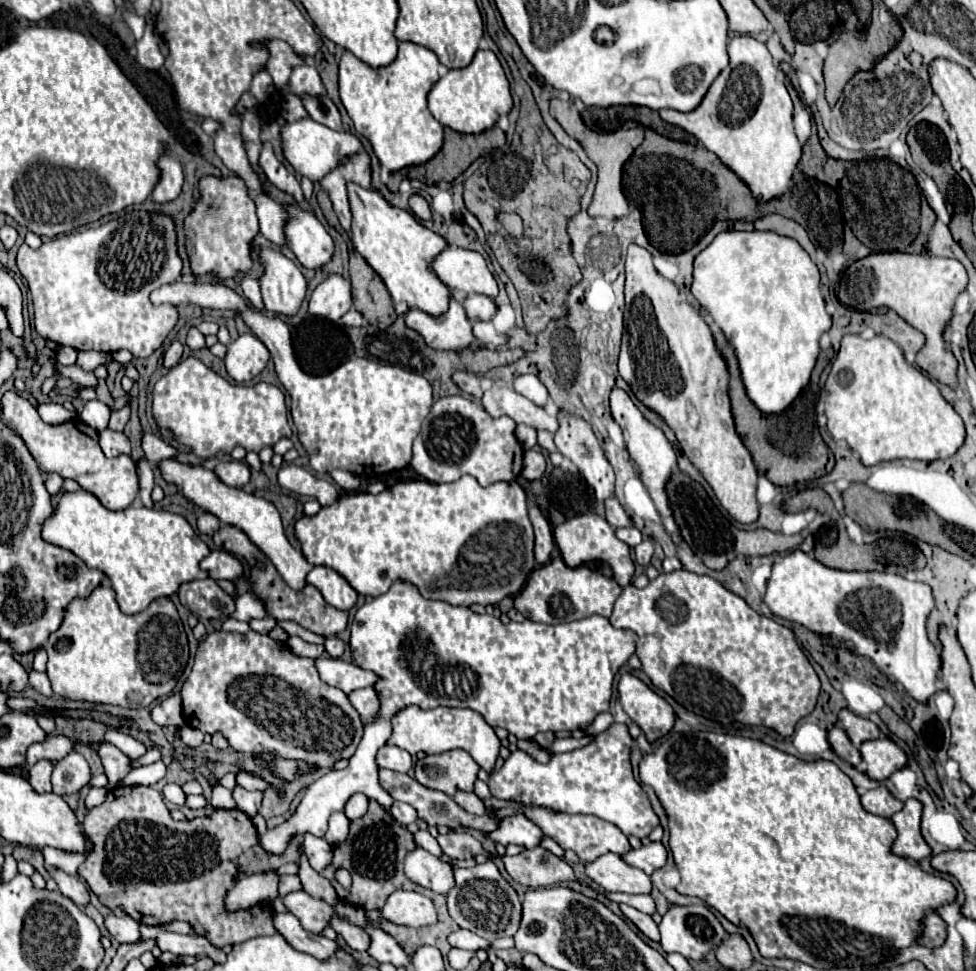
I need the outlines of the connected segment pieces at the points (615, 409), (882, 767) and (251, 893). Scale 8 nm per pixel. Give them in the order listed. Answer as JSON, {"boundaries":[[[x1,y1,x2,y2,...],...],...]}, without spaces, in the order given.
{"boundaries":[[[615,387,611,391,611,395,609,395,609,403,611,403,611,415,617,421,617,425,621,427,621,431,623,431,627,453,633,459,633,463,637,465,641,481,647,487,647,491,649,491,649,495,651,495,651,499,653,499,653,503,655,503,655,507,659,511,659,515,663,519,665,529,669,533,679,533,679,527,673,521,673,515,671,515,671,509,669,509,669,503,667,503,667,493,665,493,665,483,667,483,673,467,677,465,677,457,675,457,675,451,673,451,671,443,667,441,665,433,659,427,655,427,651,421,647,421,643,417,643,413,635,407,631,397,623,389]],[[875,739,865,741,861,745,861,757,867,763,867,775,877,781,885,781,895,771,907,765,905,751,895,745,891,739]],[[269,871,265,875,243,877,229,891,227,907,241,909,241,907,251,907,261,901,273,901,277,897,277,883,279,883,279,875,275,871]]]}

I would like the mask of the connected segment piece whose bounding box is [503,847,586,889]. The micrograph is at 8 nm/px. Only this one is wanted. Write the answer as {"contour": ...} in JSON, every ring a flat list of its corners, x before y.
{"contour":[[535,847,529,851,523,851,515,857,503,855,503,863,507,873,521,885,527,887,551,887,557,885,561,881,578,881,582,886,586,886,584,882,579,881,571,867,555,857,551,851]]}

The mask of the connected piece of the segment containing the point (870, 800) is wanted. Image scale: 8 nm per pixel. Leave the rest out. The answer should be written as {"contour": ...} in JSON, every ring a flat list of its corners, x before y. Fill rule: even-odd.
{"contour":[[879,785,877,789,871,789,861,795,861,805,865,811,881,817,893,817,897,811,901,811,903,801,895,799,885,785]]}

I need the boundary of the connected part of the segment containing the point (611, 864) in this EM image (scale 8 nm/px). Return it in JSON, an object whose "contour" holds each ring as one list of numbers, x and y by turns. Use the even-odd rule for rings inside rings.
{"contour":[[607,853,595,859,593,863,585,863,587,875,599,883,605,891,611,893,651,893,651,877,635,867,629,867,619,855]]}

